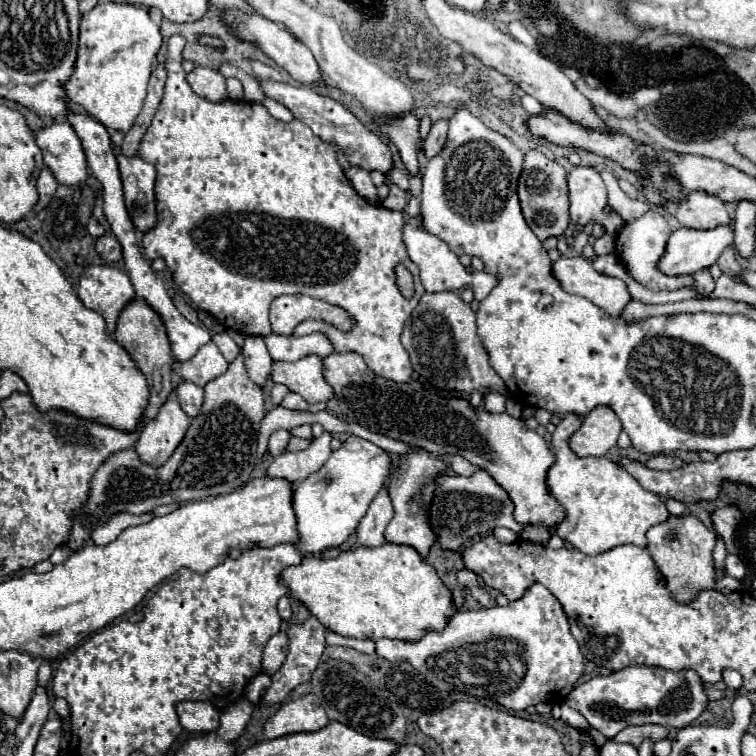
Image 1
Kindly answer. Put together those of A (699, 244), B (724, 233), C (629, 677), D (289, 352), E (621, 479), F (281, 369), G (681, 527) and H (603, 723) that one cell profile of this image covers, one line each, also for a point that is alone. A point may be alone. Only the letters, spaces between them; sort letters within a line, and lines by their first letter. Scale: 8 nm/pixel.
A B
C H
D
E
F
G

